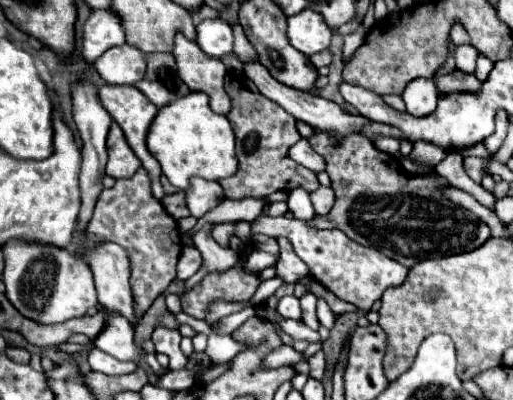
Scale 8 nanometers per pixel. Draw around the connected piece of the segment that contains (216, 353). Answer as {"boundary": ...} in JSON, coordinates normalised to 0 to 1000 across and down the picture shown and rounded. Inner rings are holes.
{"boundary":[[[404,828],[404,843],[407,843],[407,858],[404,858],[400,883],[411,888],[415,908],[450,903],[462,883],[470,883],[474,873],[485,868],[485,863],[474,863],[474,858],[450,848],[446,838],[423,838],[415,828]]]}

